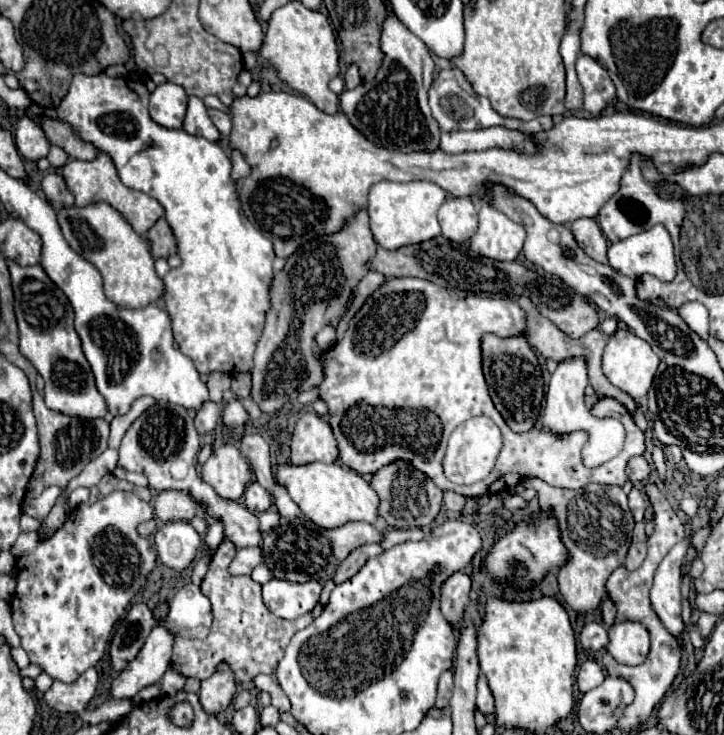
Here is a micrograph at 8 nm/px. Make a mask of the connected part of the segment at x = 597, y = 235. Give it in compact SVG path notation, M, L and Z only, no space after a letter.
M585 219L585 221L575 221L571 225L573 237L577 239L579 247L585 249L587 255L591 255L599 263L607 263L607 239L603 231L599 229L597 221Z

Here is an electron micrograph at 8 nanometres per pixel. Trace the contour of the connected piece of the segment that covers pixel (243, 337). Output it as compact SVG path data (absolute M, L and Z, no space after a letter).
M77 73L57 113L65 123L77 129L83 141L93 143L99 151L113 159L117 173L127 187L143 191L163 205L165 219L177 239L177 253L183 259L181 267L171 269L163 277L163 299L173 321L173 335L181 353L195 363L199 373L221 371L239 375L251 371L253 351L261 337L265 315L271 309L269 285L273 281L273 245L245 217L237 195L237 183L231 179L231 161L219 143L189 135L183 129L173 131L155 125L149 117L147 103L149 91L143 83L133 79L113 79L105 73L95 77Z

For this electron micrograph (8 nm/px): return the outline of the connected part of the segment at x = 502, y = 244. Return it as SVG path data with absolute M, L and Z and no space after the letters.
M491 205L479 209L479 229L471 237L471 251L495 261L513 261L525 241L525 229Z

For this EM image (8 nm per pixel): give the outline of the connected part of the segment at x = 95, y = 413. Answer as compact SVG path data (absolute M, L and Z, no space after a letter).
M7 261L13 293L15 293L15 315L19 323L21 353L35 365L39 375L45 379L45 403L49 409L79 417L97 419L107 413L107 405L99 391L95 389L95 379L91 377L91 367L81 351L79 335L73 327L73 307L67 297L53 285L41 265L21 267L15 261Z

